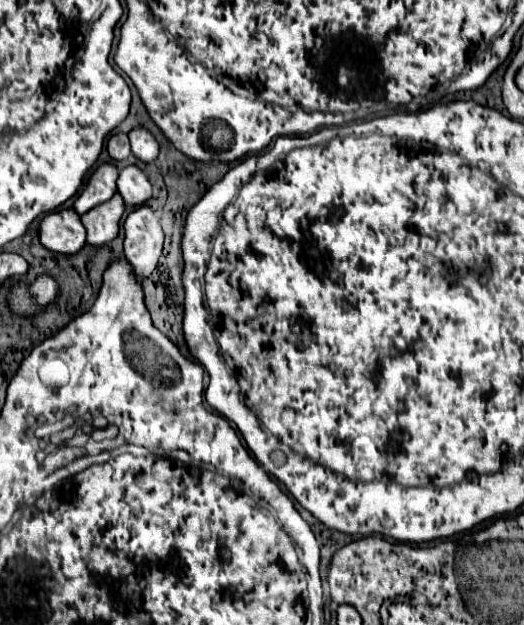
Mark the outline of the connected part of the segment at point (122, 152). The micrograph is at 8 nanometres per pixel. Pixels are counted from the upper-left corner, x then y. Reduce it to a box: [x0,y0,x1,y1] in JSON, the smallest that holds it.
[107,133,131,161]

